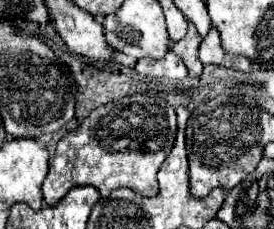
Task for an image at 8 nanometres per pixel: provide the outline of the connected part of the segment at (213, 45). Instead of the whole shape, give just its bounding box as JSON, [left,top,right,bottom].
[199,27,243,67]

